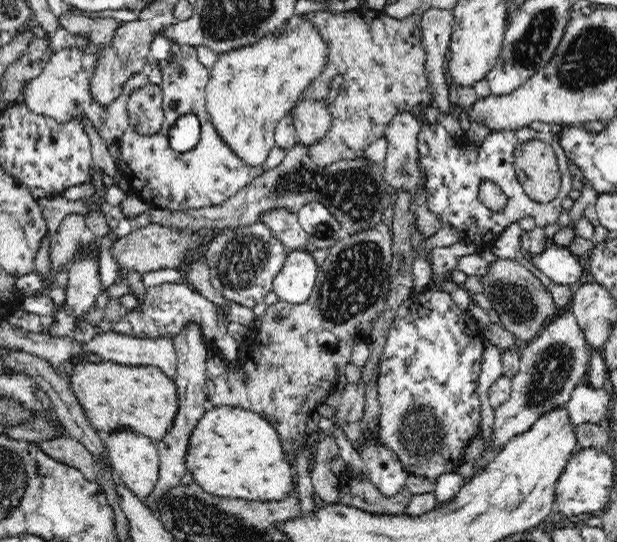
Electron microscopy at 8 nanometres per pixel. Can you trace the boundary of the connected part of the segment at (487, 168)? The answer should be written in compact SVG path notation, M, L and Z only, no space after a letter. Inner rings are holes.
M426 123L420 127L418 135L418 149L420 161L426 181L428 208L444 221L445 225L453 225L462 232L463 238L473 240L477 244L489 243L499 237L500 233L513 221L531 216L537 225L545 228L555 225L561 215L563 199L569 197L573 191L573 175L569 170L569 160L559 144L559 139L553 134L537 132L529 127L517 131L489 132L481 147L473 147L467 143L467 148L460 147L460 139L453 139L446 132L441 123ZM540 140L551 145L558 167L562 173L562 185L555 199L547 203L533 201L518 181L515 173L514 154L520 144ZM484 179L491 180L499 185L507 196L507 203L499 211L491 211L478 198L479 184Z

